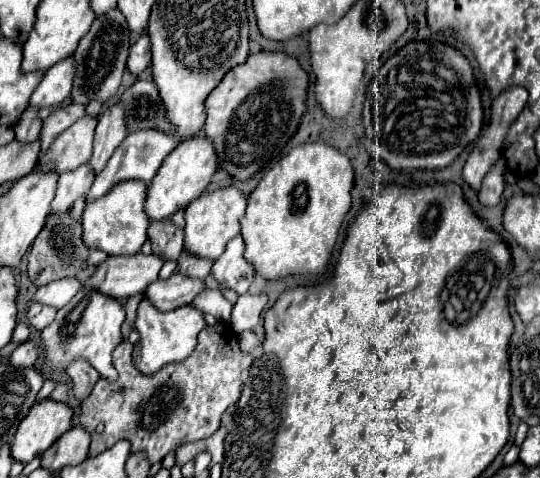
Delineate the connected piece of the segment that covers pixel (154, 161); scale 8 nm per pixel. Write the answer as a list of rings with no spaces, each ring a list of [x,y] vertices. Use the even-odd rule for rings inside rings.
[[[135,131],[135,133],[129,133],[125,137],[125,141],[117,147],[117,151],[113,153],[113,157],[109,159],[109,163],[105,165],[105,169],[95,177],[89,193],[85,195],[85,201],[93,201],[93,199],[99,199],[103,197],[105,193],[111,191],[111,187],[115,187],[117,183],[121,181],[129,181],[129,179],[137,179],[137,181],[143,181],[143,183],[151,183],[151,179],[155,177],[157,169],[161,167],[163,159],[175,149],[177,145],[177,139],[173,135],[167,135],[167,133],[161,133],[161,131]]]

